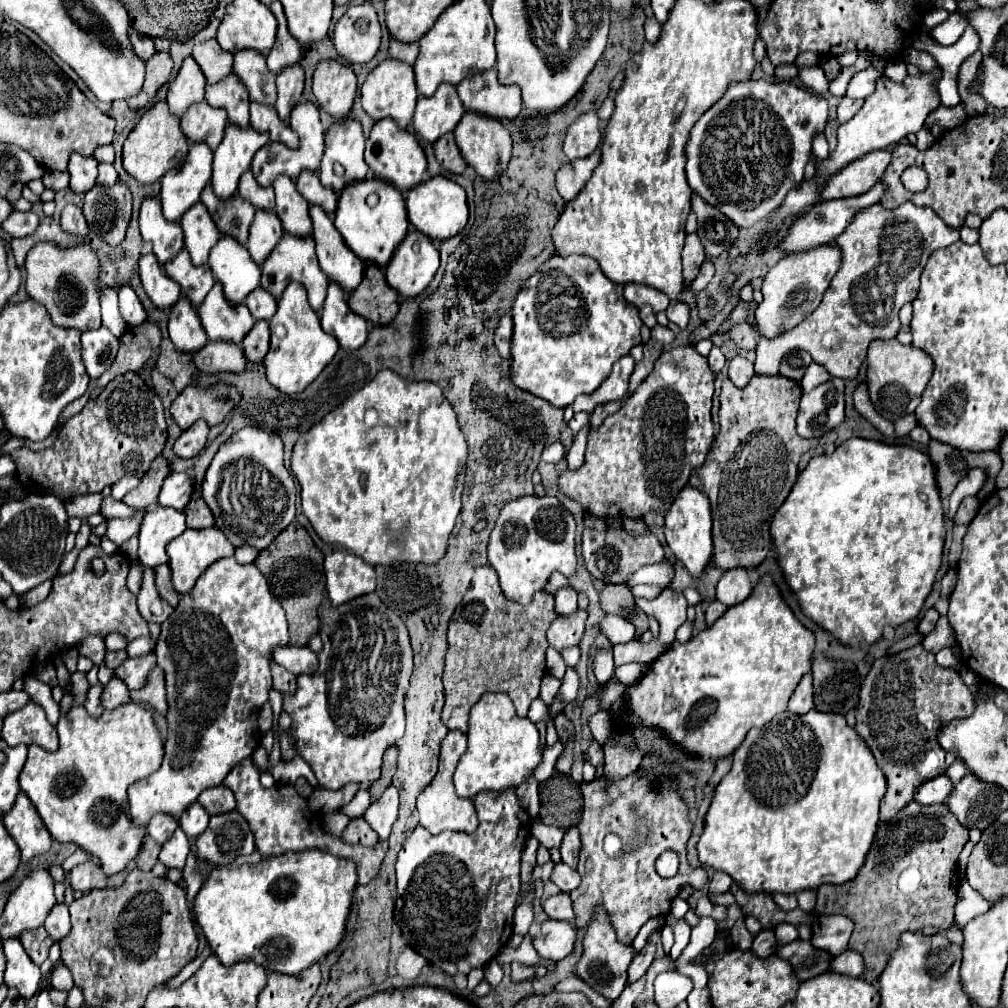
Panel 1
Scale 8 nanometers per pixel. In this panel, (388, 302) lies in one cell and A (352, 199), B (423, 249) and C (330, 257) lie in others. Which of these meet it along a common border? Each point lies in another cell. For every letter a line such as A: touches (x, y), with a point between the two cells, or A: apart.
A: touches (374, 266)
B: touches (390, 285)
C: touches (360, 282)

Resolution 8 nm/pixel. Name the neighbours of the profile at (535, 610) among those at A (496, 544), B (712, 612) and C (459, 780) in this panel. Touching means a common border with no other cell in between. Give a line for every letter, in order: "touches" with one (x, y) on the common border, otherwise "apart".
A: touches (504, 593)
B: apart
C: touches (493, 692)

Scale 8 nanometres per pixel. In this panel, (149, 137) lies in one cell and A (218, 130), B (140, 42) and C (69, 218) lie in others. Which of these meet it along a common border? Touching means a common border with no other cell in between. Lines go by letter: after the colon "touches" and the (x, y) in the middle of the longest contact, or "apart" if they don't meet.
A: touches (182, 132)
B: apart
C: apart

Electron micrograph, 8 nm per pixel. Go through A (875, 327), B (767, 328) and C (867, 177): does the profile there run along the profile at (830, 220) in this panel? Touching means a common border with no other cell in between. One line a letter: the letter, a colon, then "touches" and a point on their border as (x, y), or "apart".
A: touches (854, 218)
B: touches (810, 248)
C: touches (852, 195)

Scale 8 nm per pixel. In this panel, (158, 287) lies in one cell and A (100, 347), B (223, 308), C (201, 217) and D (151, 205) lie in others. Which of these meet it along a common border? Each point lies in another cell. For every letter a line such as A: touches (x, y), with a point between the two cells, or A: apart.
A: apart
B: apart
C: apart
D: touches (156, 260)

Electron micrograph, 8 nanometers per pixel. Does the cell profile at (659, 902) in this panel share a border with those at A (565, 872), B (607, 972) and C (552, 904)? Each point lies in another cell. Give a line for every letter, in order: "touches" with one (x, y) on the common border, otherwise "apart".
A: touches (580, 880)
B: touches (610, 923)
C: touches (572, 907)

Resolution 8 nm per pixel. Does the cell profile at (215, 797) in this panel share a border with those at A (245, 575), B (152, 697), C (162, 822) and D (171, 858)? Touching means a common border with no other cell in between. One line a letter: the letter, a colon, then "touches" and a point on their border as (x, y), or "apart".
A: touches (206, 790)
B: apart
C: apart
D: apart

